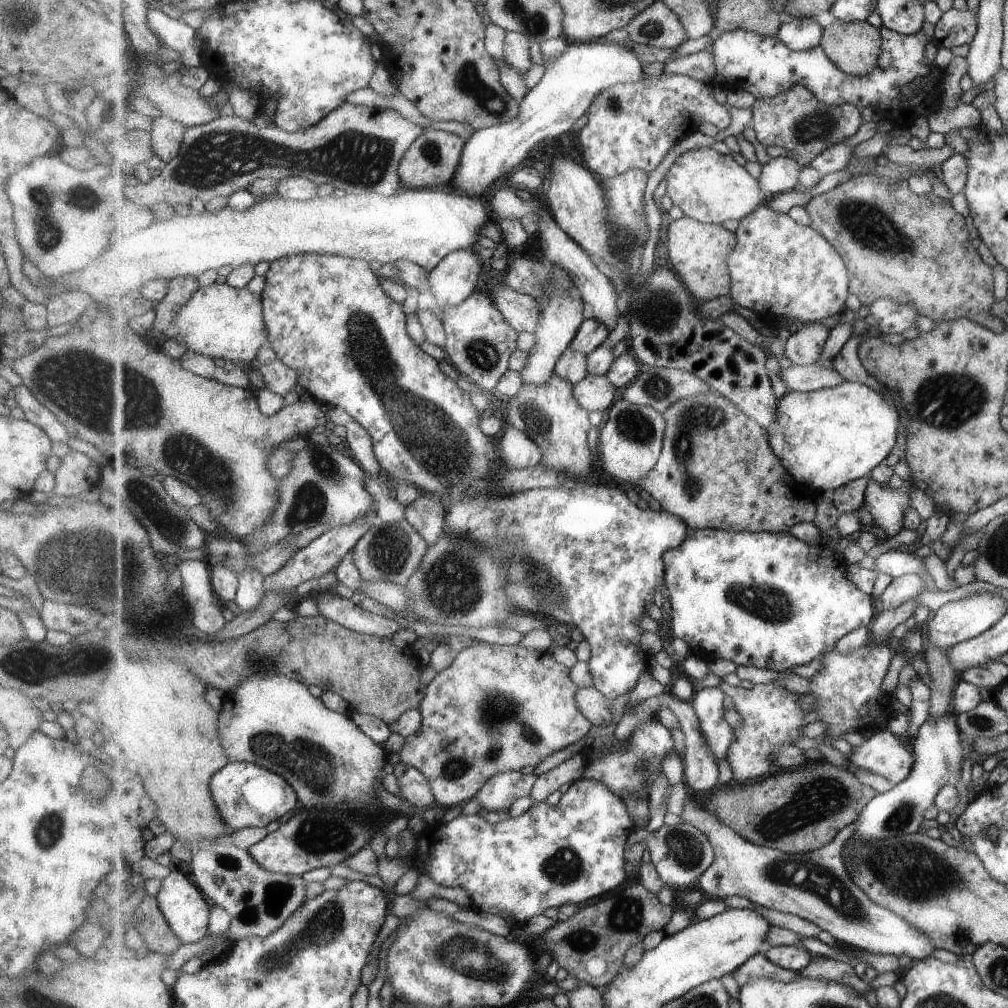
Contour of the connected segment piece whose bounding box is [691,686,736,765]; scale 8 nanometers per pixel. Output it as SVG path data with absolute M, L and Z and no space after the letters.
M719 686L705 687L695 690L691 699L700 718L701 730L720 765L726 762L730 744L733 744L736 735L734 728L725 720L725 695Z

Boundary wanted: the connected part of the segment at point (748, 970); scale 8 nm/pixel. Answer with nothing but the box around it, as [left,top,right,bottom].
[733,953,799,987]

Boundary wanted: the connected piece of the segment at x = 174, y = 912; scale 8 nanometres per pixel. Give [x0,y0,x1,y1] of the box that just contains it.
[156,869,213,943]

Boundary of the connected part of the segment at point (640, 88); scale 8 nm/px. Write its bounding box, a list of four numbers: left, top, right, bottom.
[577,75,731,179]

